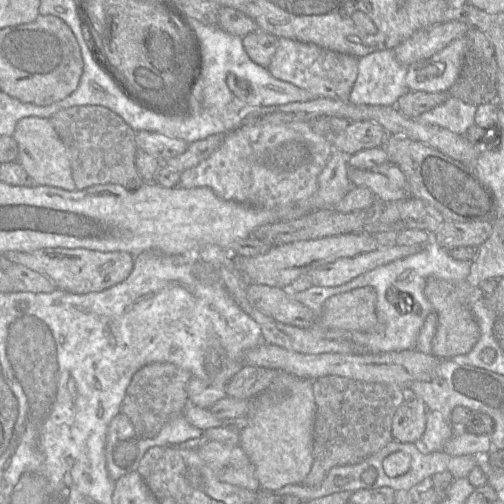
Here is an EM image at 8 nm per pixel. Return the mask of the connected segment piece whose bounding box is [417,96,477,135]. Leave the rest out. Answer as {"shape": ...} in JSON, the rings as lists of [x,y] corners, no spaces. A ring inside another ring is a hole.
{"shape":[[[449,96],[444,103],[420,114],[417,120],[438,125],[458,135],[465,135],[467,129],[474,124],[476,109],[476,105]]]}

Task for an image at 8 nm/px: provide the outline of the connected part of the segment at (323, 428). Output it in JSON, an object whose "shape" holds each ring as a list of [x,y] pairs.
{"shape":[[[336,375],[324,376],[312,383],[316,403],[313,464],[300,484],[318,487],[333,467],[362,462],[393,439],[392,419],[409,394],[398,385],[364,382]]]}

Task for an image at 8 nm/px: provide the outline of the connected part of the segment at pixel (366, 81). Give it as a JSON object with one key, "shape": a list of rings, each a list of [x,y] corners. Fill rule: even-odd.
{"shape":[[[394,49],[372,52],[358,59],[358,75],[349,102],[395,106],[407,91],[407,67],[397,61]]]}

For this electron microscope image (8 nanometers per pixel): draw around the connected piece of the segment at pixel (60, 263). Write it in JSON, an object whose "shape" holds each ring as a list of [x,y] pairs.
{"shape":[[[42,248],[33,252],[7,251],[3,254],[11,262],[25,266],[48,278],[57,289],[73,294],[88,294],[106,290],[131,274],[134,256],[128,252],[101,252],[85,248]]]}

